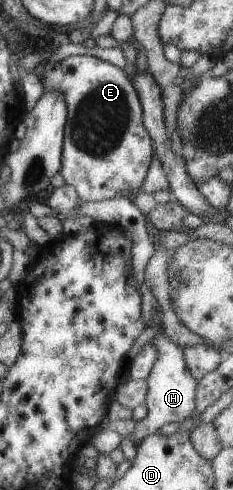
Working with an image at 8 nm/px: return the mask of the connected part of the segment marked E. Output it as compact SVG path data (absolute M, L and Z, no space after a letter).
M71 55L59 62L46 61L41 72L44 90L63 94L67 104L60 174L67 185L73 186L82 201L134 199L145 182L153 156L152 140L144 125L139 93L123 69L94 56Z

